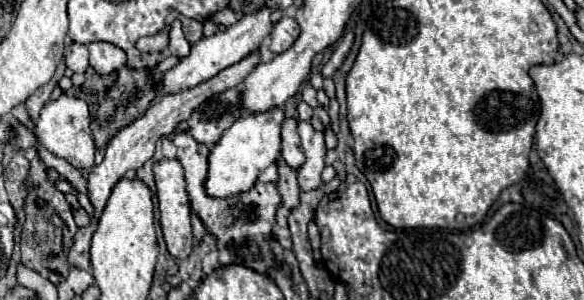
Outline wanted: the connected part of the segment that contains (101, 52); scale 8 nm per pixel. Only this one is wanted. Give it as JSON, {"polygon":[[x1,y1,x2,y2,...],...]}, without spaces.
{"polygon":[[93,42,89,48,89,64,103,76,125,66,127,54,109,42]]}

